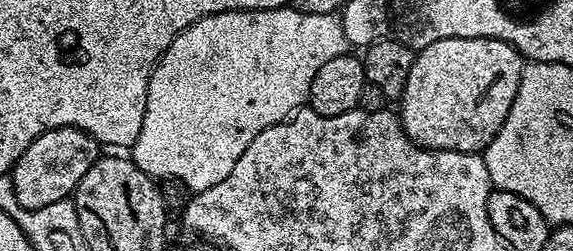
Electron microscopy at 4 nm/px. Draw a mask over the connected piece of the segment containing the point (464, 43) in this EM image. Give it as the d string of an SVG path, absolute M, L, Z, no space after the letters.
M451 37L430 43L430 47L413 56L410 79L406 79L404 94L398 98L398 116L406 135L424 149L483 154L494 135L498 135L502 123L506 123L506 115L510 115L525 64L525 58L514 46L498 39Z

